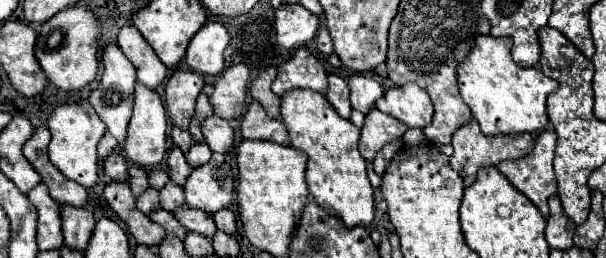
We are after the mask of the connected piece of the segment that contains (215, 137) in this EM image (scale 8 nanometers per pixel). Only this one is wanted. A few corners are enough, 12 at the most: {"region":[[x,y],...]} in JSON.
{"region":[[213,114],[201,122],[211,152],[233,146],[233,130]]}

